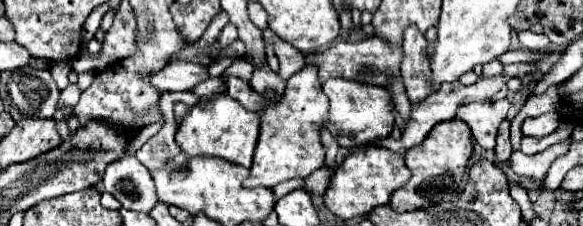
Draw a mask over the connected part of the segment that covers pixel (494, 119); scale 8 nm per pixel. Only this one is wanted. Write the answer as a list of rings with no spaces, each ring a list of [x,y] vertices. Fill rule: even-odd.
[[[498,100],[498,102],[472,102],[466,106],[458,108],[456,118],[466,122],[472,138],[486,150],[492,150],[496,146],[496,132],[500,122],[506,118],[506,112],[510,108],[508,100]]]

